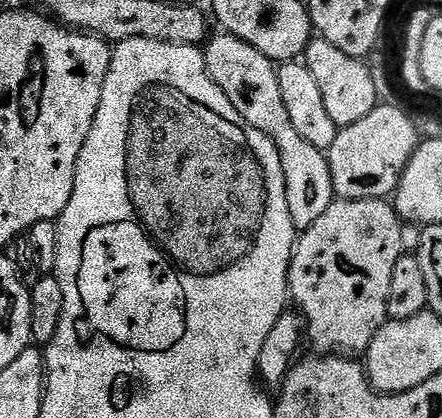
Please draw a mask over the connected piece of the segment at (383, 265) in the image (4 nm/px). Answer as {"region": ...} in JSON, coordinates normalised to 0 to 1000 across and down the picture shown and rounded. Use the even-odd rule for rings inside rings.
{"region":[[[753,478],[738,507],[701,545],[672,565],[670,593],[652,641],[652,708],[692,770],[695,813],[724,849],[814,849],[837,830],[846,801],[878,770],[878,708],[891,629],[916,612],[916,541],[876,478]]]}

